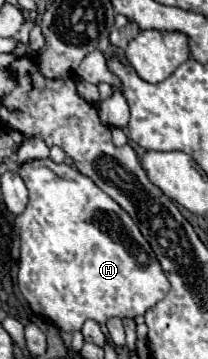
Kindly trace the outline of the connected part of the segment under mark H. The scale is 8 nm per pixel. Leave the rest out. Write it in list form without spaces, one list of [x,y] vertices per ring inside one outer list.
[[[42,159],[22,163],[20,169],[18,169],[18,173],[20,173],[20,177],[24,179],[24,183],[26,183],[28,191],[30,191],[28,207],[24,209],[22,215],[16,217],[16,233],[18,233],[18,237],[20,237],[18,287],[20,287],[22,295],[24,295],[24,299],[28,301],[30,309],[32,309],[36,315],[46,317],[46,319],[54,321],[62,331],[72,333],[72,331],[80,331],[82,325],[84,325],[84,321],[88,321],[88,319],[92,319],[92,321],[96,321],[96,323],[106,323],[110,317],[120,317],[120,319],[124,319],[124,317],[144,315],[150,307],[154,307],[154,305],[168,293],[170,283],[168,283],[164,271],[160,269],[160,263],[158,263],[158,259],[154,257],[154,253],[152,253],[148,241],[142,237],[138,225],[132,221],[132,217],[130,217],[114,199],[110,199],[102,189],[98,189],[98,185],[94,185],[94,181],[90,181],[90,177],[86,177],[86,175],[82,175],[82,173],[70,169],[70,167],[64,167],[64,165],[60,165],[60,175],[58,175],[58,171],[54,171],[52,167],[44,165]]]

